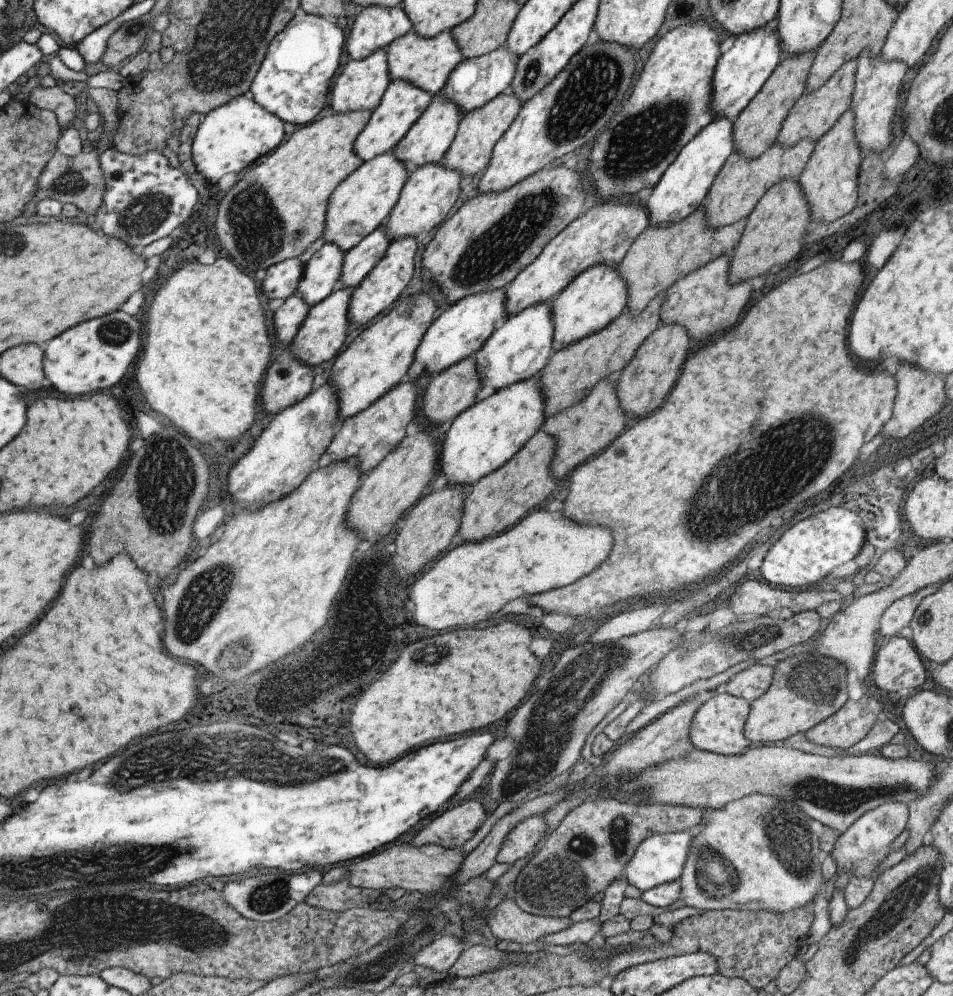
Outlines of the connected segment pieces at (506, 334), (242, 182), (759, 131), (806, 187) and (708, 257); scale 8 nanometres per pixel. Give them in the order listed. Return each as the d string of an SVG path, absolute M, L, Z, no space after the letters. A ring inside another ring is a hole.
M549 302L531 305L497 325L491 336L473 354L480 388L487 386L494 393L516 382L539 376L539 372L553 353L553 327L550 312Z
M369 111L331 113L320 120L311 121L294 131L286 142L267 154L265 160L261 158L261 162L251 163L249 168L243 169L241 178L237 179L223 196L215 220L215 232L221 248L239 268L255 272L281 261L297 258L311 242L322 236L326 204L331 192L362 163L362 160L355 156L352 146L367 124L370 114Z
M811 52L787 57L775 67L775 70L761 85L759 92L751 98L747 106L732 122L733 152L739 153L745 160L750 161L762 155L773 144L788 110L804 93L806 78L814 54L815 52Z
M847 110L815 142L811 156L798 176L799 188L810 210L810 221L814 219L826 225L851 212L855 206L856 178L863 155L856 143L853 125L853 113Z
M702 204L689 216L667 227L643 229L630 244L625 256L616 264L616 272L626 284L626 310L637 316L650 302L687 273L701 268L723 254L730 254L741 236L745 219L738 220L727 227L711 229L704 220Z

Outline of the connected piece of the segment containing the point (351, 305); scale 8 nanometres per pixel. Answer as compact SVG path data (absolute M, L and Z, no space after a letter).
M403 237L388 244L381 260L373 266L361 282L358 282L358 285L350 294L346 310L346 319L349 324L363 326L371 318L375 318L379 312L398 300L399 293L407 286L414 274L413 258L415 258L415 249L415 242L411 237Z

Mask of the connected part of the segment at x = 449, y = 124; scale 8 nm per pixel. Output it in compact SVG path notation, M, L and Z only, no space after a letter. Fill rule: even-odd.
M438 93L433 94L427 108L407 130L405 136L392 148L393 156L402 162L408 171L441 162L442 156L455 136L461 116L462 114L452 101Z

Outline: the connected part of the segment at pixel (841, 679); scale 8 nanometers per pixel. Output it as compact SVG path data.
M801 652L776 662L772 668L773 678L769 688L752 700L743 725L743 736L751 742L781 742L797 732L805 732L818 722L833 714L847 699L847 682L850 679L843 663L811 652Z

